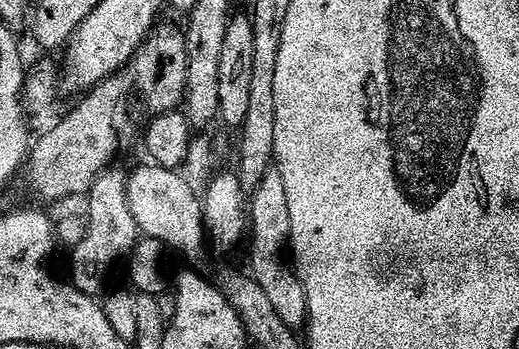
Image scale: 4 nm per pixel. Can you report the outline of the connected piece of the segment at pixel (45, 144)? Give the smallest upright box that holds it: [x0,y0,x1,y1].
[20,24,186,201]

